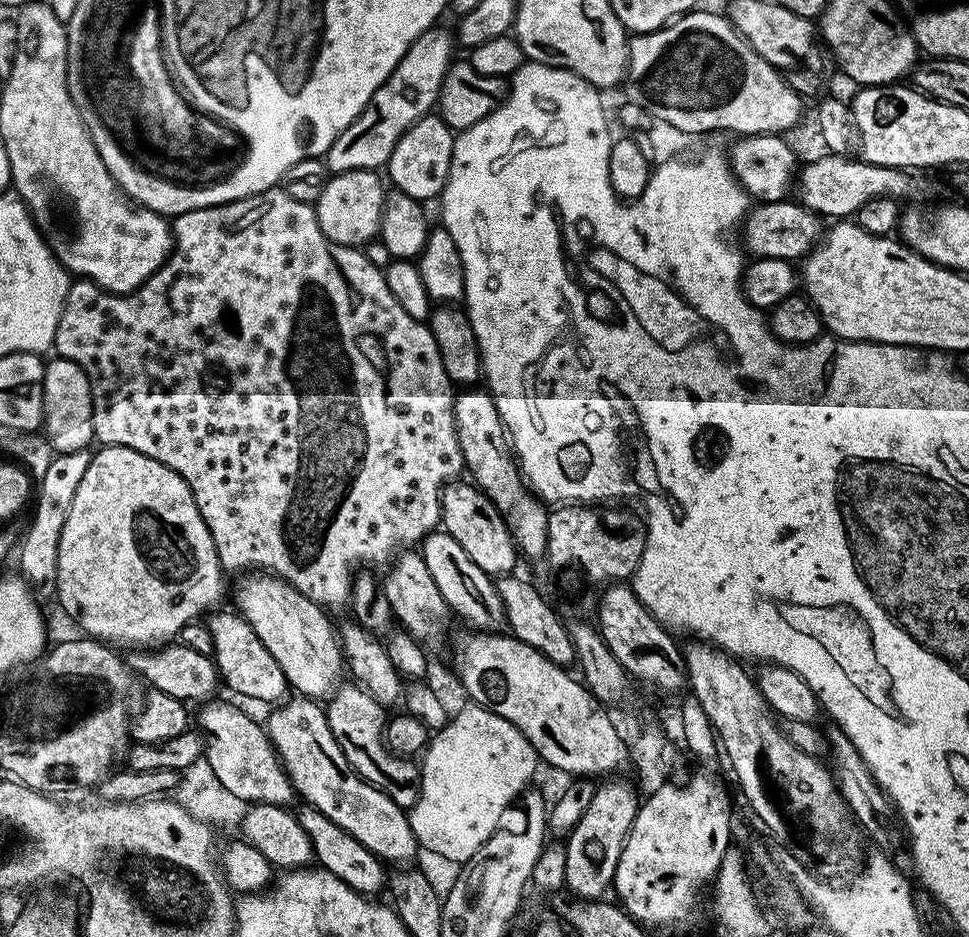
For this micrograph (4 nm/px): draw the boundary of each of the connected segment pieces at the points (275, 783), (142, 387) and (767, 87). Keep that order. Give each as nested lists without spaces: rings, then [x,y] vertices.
[[[213,698],[203,705],[200,712],[199,731],[206,745],[206,762],[211,766],[214,777],[230,793],[253,805],[270,803],[291,805],[294,789],[288,771],[280,763],[272,739],[268,737],[265,725],[251,720],[240,708],[227,704],[221,698]]]
[[[283,187],[267,188],[265,192],[259,192],[229,204],[190,210],[186,214],[175,217],[171,221],[170,227],[174,243],[167,262],[145,284],[138,286],[138,290],[126,294],[108,292],[106,289],[98,287],[94,281],[83,278],[73,279],[68,285],[66,302],[62,306],[62,318],[58,318],[54,352],[57,357],[74,362],[79,366],[90,382],[93,437],[97,441],[101,440],[99,443],[104,446],[126,446],[130,450],[138,450],[138,454],[146,454],[146,458],[154,458],[158,462],[162,462],[162,466],[174,470],[184,479],[210,530],[210,538],[214,538],[220,566],[225,573],[244,574],[249,570],[259,570],[264,574],[279,576],[281,580],[294,586],[302,594],[306,594],[306,598],[310,598],[321,606],[332,609],[338,607],[339,604],[347,605],[352,594],[353,577],[357,575],[358,570],[374,570],[370,568],[380,568],[383,564],[391,565],[401,553],[415,549],[431,532],[437,531],[441,527],[440,493],[443,492],[445,486],[453,483],[459,477],[456,476],[459,472],[465,471],[464,455],[458,442],[458,430],[454,418],[454,406],[456,405],[454,385],[442,366],[442,354],[438,354],[438,342],[434,342],[432,332],[425,321],[410,318],[410,314],[406,314],[406,310],[402,310],[402,306],[398,306],[394,294],[390,294],[390,286],[386,286],[383,271],[375,268],[365,258],[360,248],[347,248],[330,242],[330,238],[326,238],[326,234],[322,234],[322,226],[318,226],[315,207],[298,198],[290,198],[290,194],[286,194]]]
[[[693,10],[677,16],[671,24],[664,25],[663,28],[653,32],[642,32],[633,35],[628,42],[628,70],[626,73],[626,85],[628,84],[627,99],[633,104],[642,106],[652,115],[653,121],[669,124],[672,128],[677,128],[680,132],[720,132],[725,128],[728,132],[736,132],[740,136],[753,136],[754,134],[784,134],[787,128],[792,128],[800,120],[800,103],[802,97],[796,93],[788,84],[787,79],[770,62],[763,60],[755,50],[753,50],[739,32],[732,27],[727,15],[716,12],[700,12]]]

